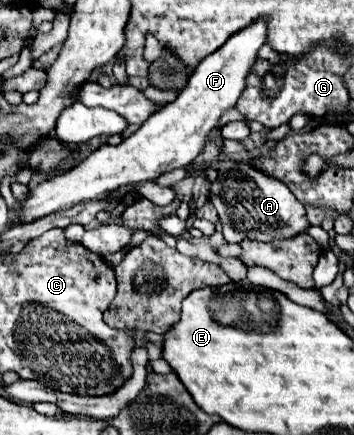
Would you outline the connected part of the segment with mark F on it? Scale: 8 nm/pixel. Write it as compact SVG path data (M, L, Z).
M258 18L244 30L234 32L218 52L212 52L196 66L180 96L154 112L132 136L124 138L118 146L102 144L68 172L56 174L30 190L28 198L16 204L18 220L22 224L34 222L46 214L58 212L60 208L68 210L82 200L102 198L118 186L156 180L164 172L188 166L202 152L208 134L218 128L220 116L238 102L242 86L246 86L246 74L250 74L250 66L254 66L254 58L258 48L266 42L266 34L266 18Z

